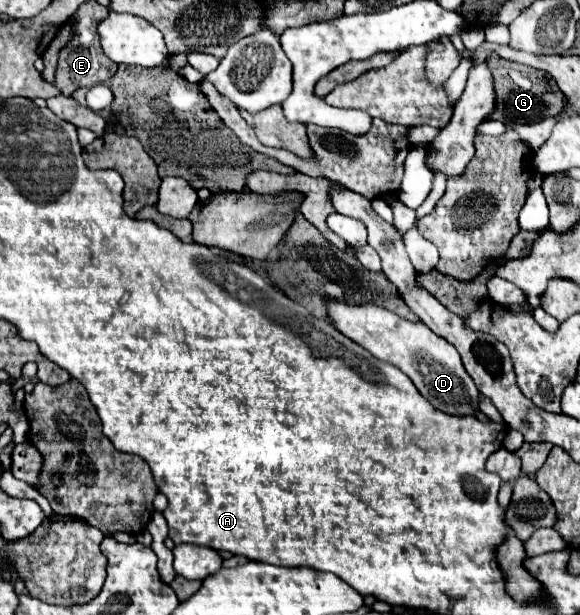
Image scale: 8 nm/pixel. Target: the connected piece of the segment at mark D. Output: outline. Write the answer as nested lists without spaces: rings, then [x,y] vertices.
[[[330,299],[326,307],[328,319],[338,331],[368,349],[374,357],[402,369],[436,409],[450,415],[474,415],[478,409],[478,389],[472,377],[466,373],[458,351],[446,339],[432,333],[422,321],[406,321],[396,313],[372,303],[348,305]]]

